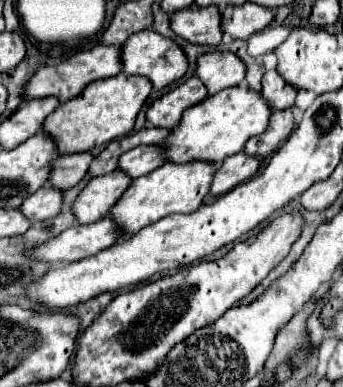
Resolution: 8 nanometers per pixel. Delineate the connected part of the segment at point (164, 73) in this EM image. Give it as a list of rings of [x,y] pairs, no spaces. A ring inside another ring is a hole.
[[[151,29],[133,33],[131,37],[127,37],[127,41],[121,45],[121,61],[123,61],[123,69],[121,69],[123,73],[147,77],[151,81],[153,89],[167,87],[169,83],[181,79],[187,71],[187,57],[181,51],[181,47]]]

